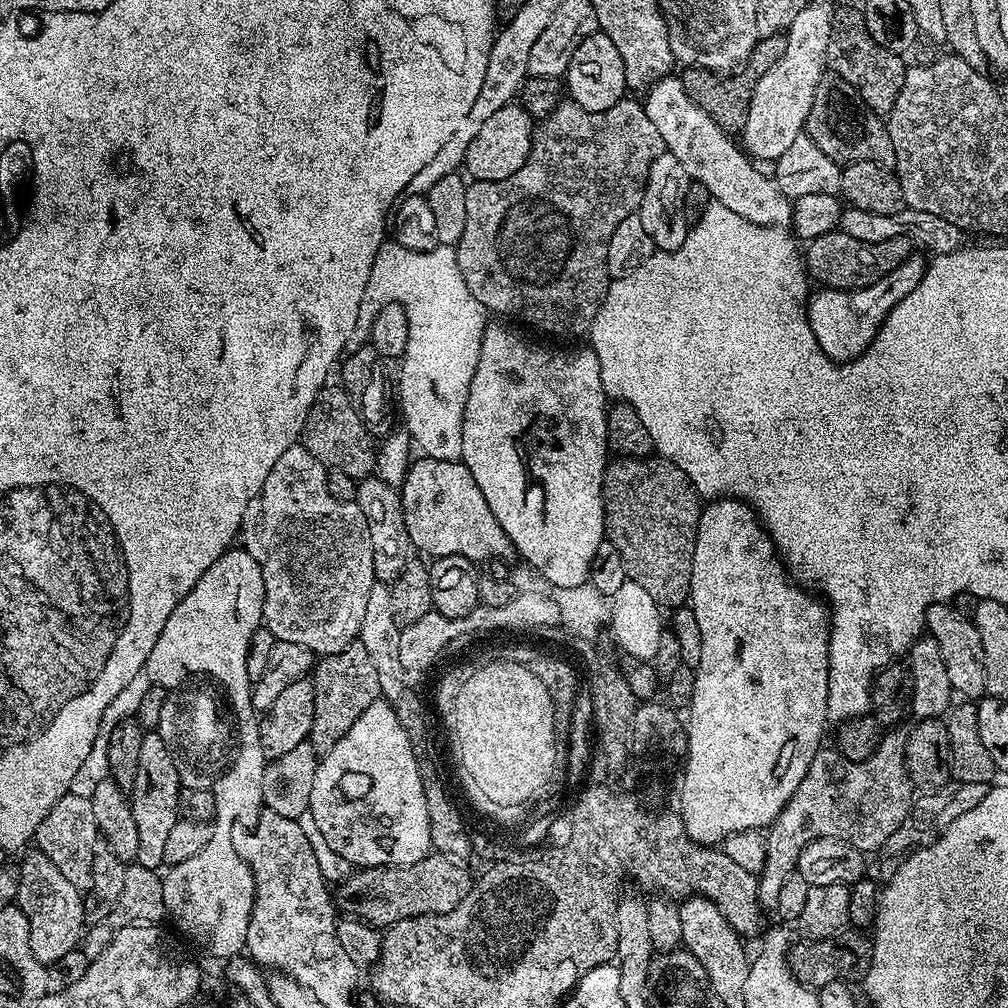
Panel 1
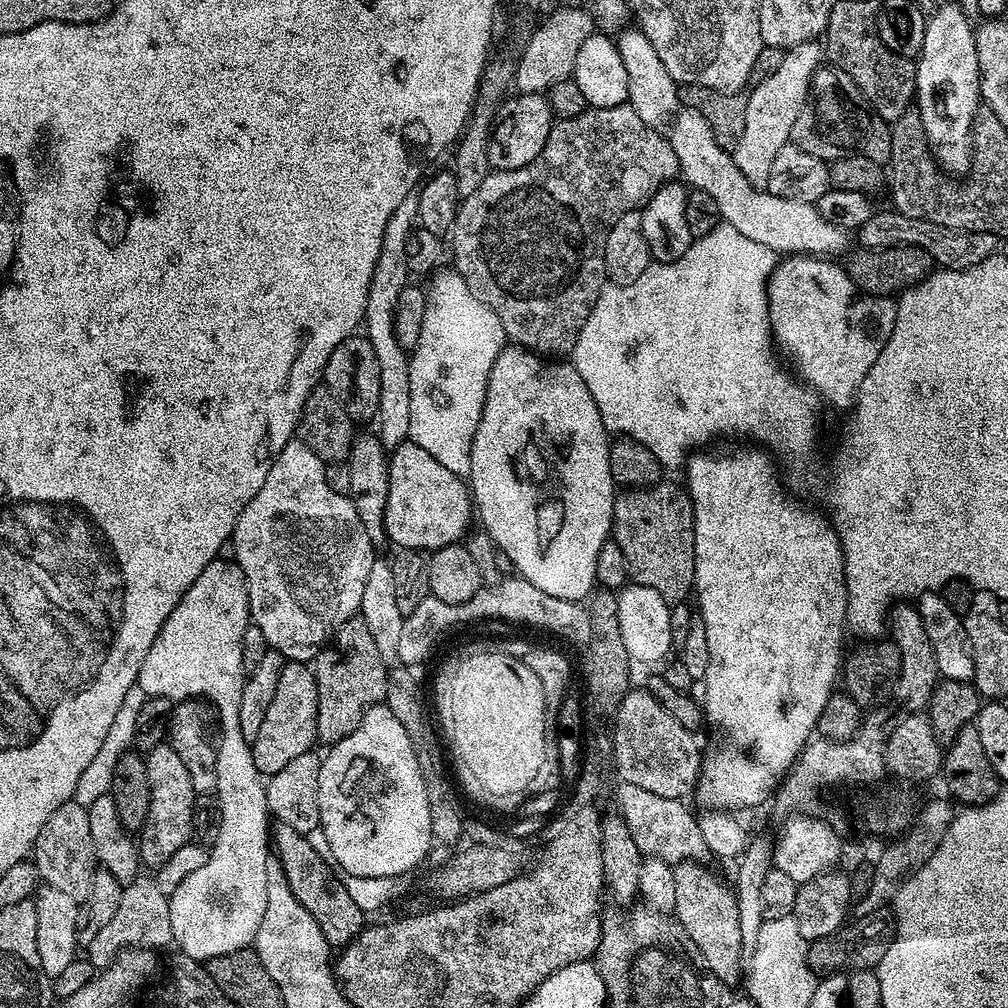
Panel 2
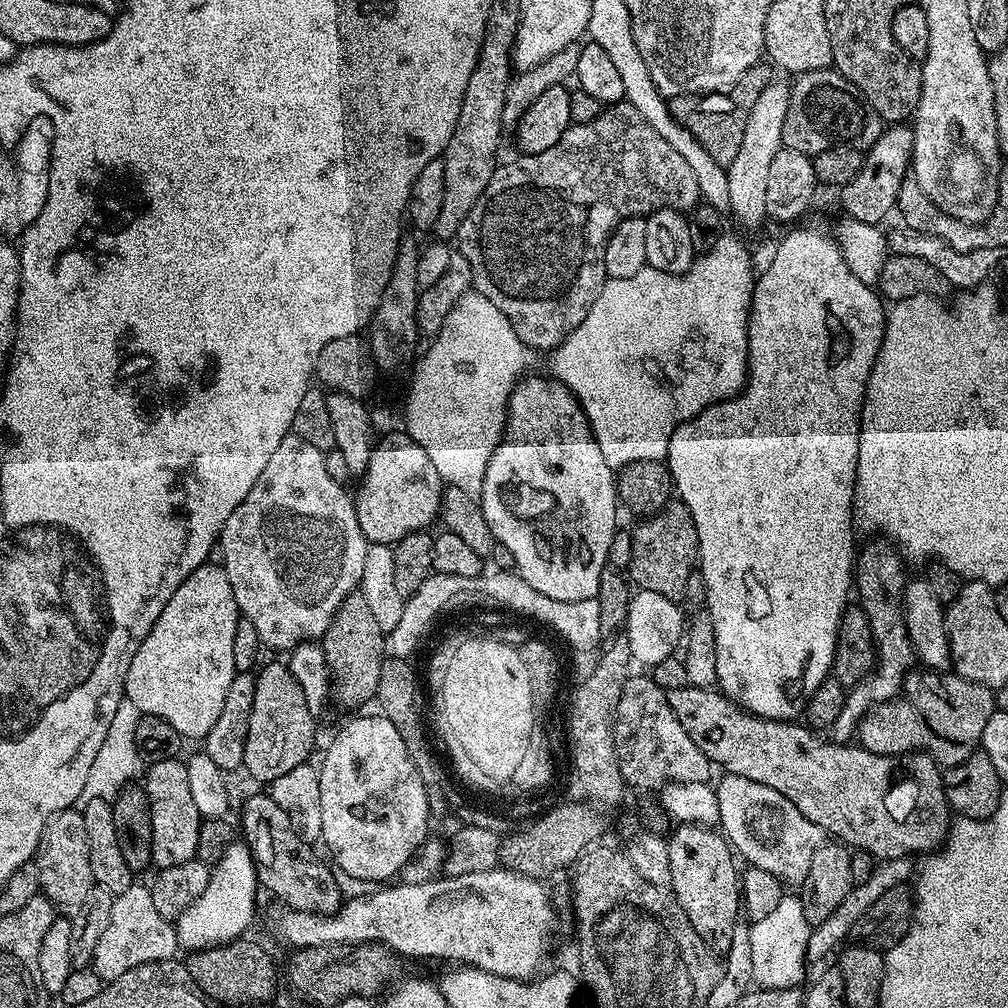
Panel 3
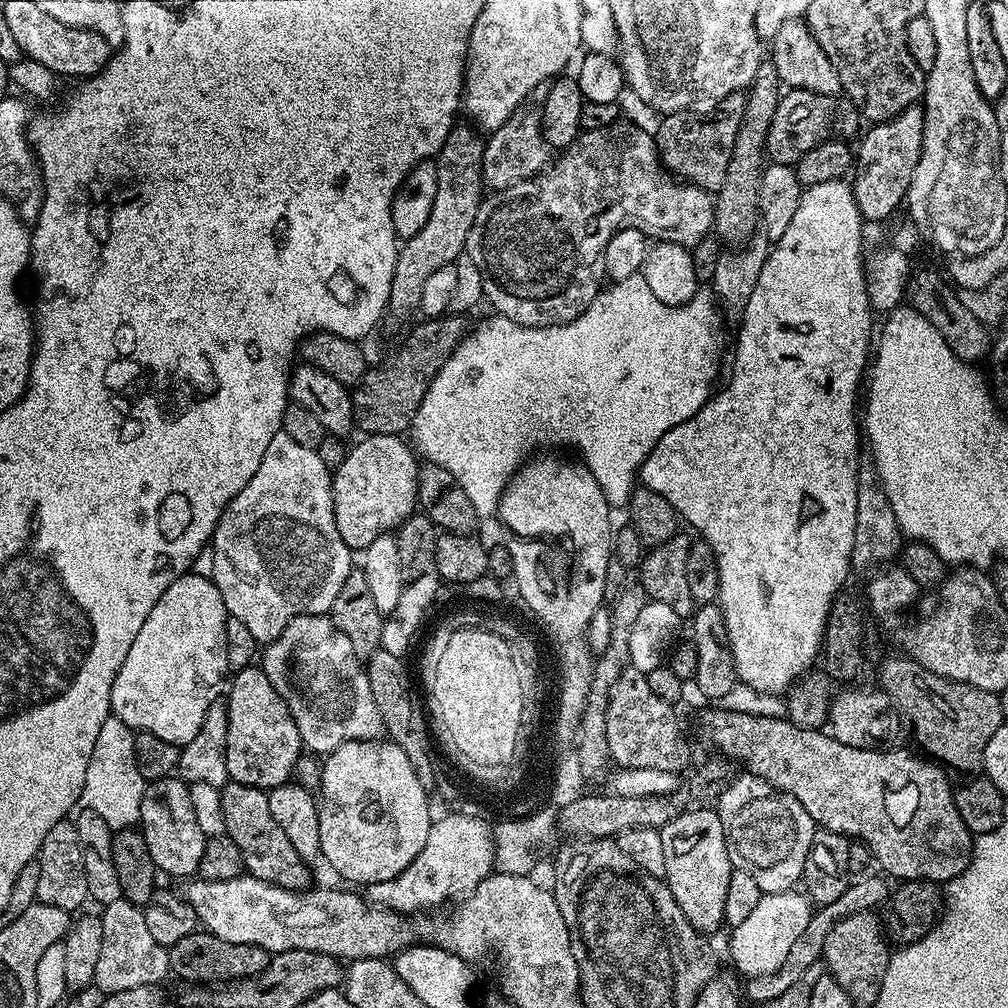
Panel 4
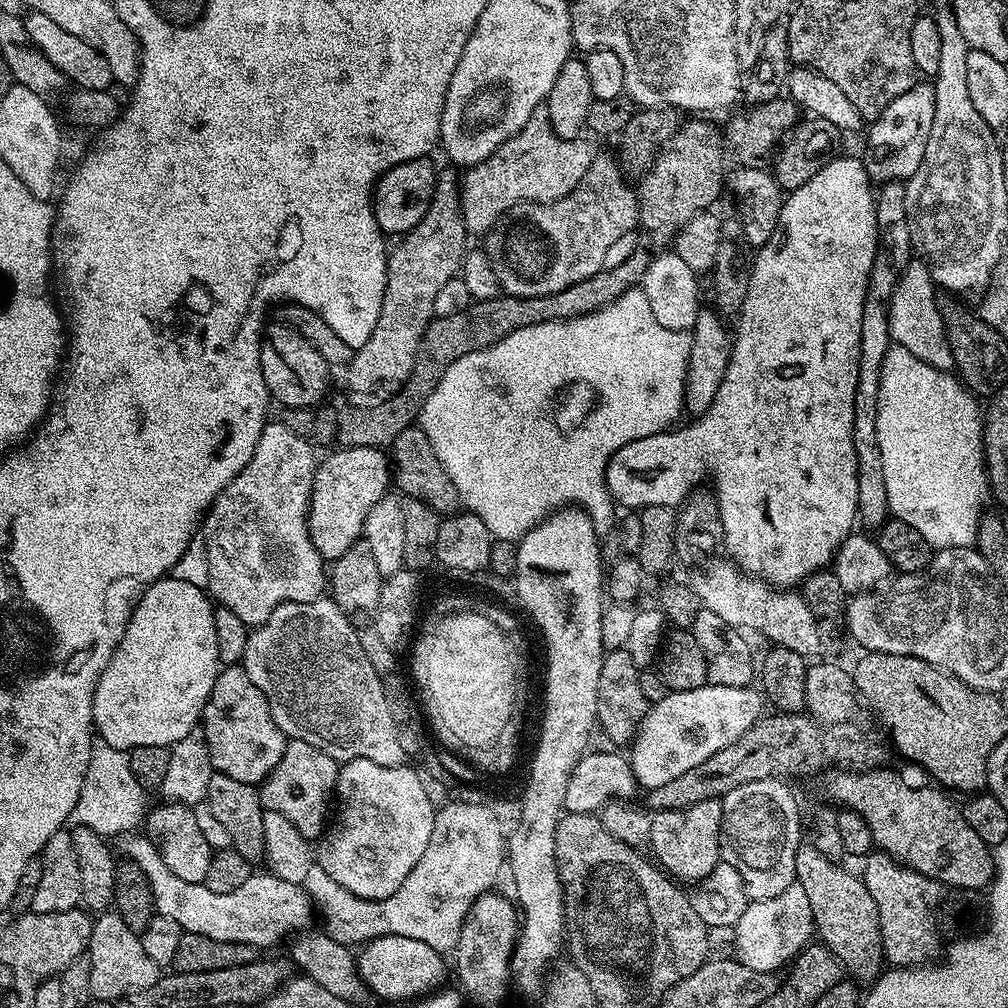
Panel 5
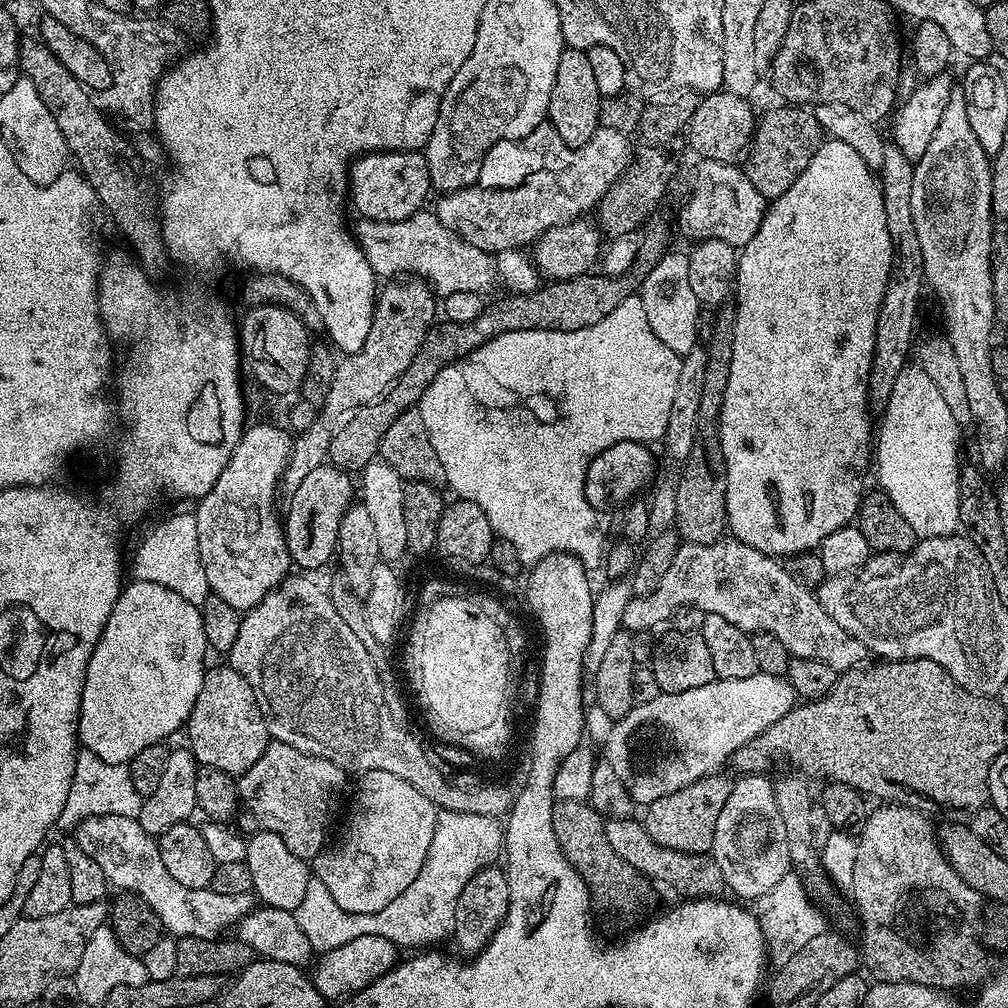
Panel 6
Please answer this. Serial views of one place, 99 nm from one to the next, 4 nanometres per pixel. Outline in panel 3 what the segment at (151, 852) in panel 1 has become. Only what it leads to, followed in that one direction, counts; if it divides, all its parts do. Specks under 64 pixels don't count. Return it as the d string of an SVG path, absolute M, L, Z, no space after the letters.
M173 758L149 764L143 780L142 787L150 802L152 864L157 869L162 869L170 866L182 866L182 862L195 860L198 850L198 830L202 817L198 814L198 806L194 806L194 797L190 794L185 761Z

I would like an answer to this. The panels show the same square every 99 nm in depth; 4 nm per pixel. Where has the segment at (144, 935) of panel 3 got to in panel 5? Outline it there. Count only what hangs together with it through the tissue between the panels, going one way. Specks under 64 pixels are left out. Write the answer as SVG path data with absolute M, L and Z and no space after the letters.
M114 910L101 911L93 919L86 958L90 962L90 990L95 999L116 1002L119 996L127 997L131 993L141 992L160 980L161 965L146 956L140 938L141 933L130 930L130 926L126 926L126 922L122 922Z

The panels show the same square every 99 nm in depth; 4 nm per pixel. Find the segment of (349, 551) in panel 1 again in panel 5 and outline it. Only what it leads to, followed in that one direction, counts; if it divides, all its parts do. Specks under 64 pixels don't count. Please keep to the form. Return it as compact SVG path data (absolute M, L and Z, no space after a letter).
M281 422L265 424L262 430L262 438L258 438L258 446L254 450L254 458L250 458L248 465L228 483L226 490L222 490L222 494L218 494L218 498L211 508L208 509L202 521L202 535L209 559L207 591L210 593L211 599L219 607L226 610L234 610L234 614L238 614L238 618L242 618L242 622L246 625L264 624L270 618L270 614L274 614L274 610L286 602L314 602L325 595L326 561L321 556L320 551L314 546L312 536L308 532L308 503L312 497L312 483L316 477L316 466L318 463L318 456L312 453L311 447L313 448L313 445L305 437L294 434L293 431L288 430Z

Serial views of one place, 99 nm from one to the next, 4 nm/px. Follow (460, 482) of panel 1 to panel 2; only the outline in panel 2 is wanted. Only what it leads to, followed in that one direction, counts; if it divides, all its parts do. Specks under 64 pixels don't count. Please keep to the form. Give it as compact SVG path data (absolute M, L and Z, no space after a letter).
M407 439L404 443L391 449L388 457L388 477L390 490L386 494L386 510L384 511L384 535L389 541L396 543L397 549L415 548L417 550L435 550L442 546L459 544L469 535L474 524L474 501L465 477L446 470L434 458L434 454L426 454L422 446Z

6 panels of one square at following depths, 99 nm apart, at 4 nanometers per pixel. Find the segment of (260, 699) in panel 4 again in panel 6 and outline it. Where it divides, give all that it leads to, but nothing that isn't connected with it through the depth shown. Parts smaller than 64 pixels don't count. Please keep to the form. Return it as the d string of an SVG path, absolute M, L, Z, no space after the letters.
M209 667L204 673L202 690L198 690L198 699L186 725L186 747L198 765L217 768L236 778L262 758L270 737L250 682L238 670L223 667Z

